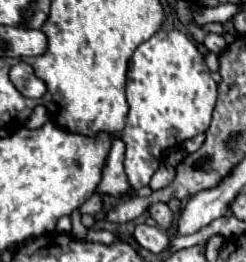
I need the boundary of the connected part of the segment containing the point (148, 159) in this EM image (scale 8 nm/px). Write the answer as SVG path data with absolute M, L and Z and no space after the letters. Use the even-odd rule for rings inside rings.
M178 28L158 30L150 40L142 42L136 48L128 66L126 100L130 106L130 112L128 112L126 128L124 128L124 142L126 142L124 170L126 170L130 186L136 192L142 186L148 186L154 172L164 164L164 152L168 148L180 148L182 142L208 130L216 96L218 96L218 84L212 80L212 74L204 62L204 54L198 50L198 44L190 38L188 32L178 30Z

